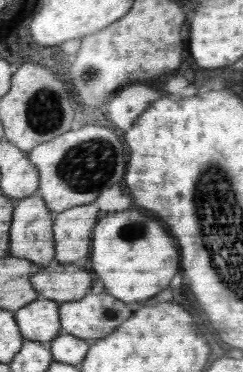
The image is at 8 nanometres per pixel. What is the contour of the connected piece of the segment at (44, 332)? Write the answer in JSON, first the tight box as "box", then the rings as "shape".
{"box":[16,298,61,344],"shape":[[[38,298],[16,312],[24,339],[50,344],[61,332],[60,302]]]}

